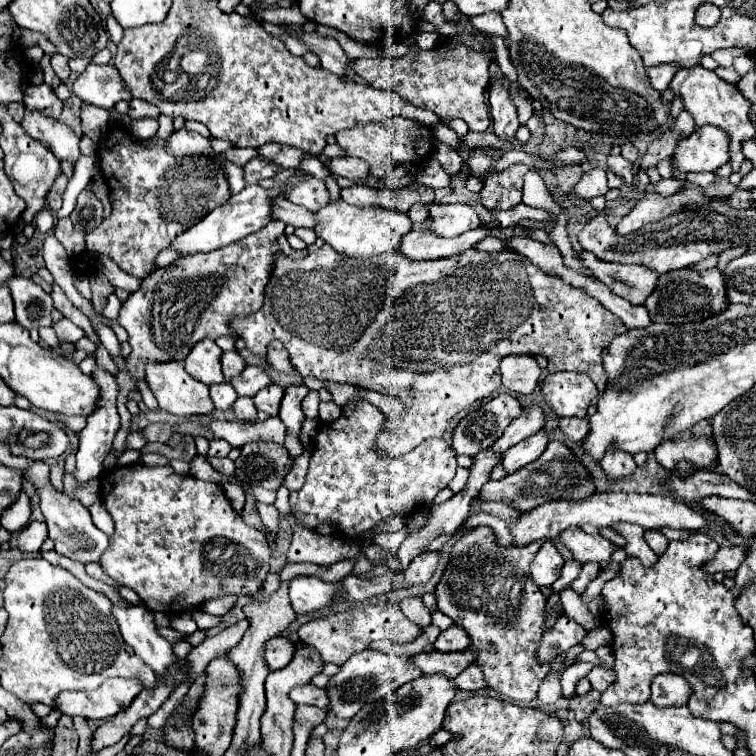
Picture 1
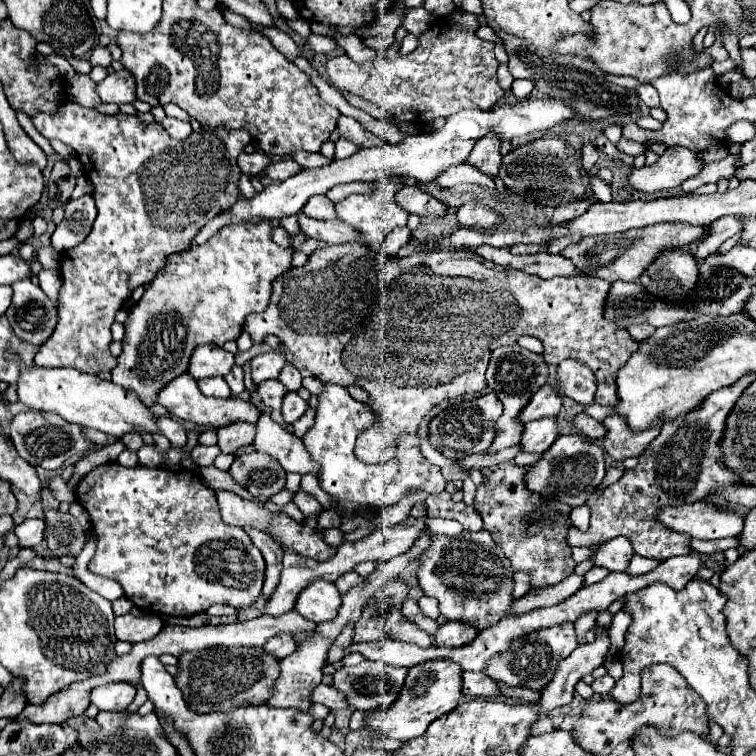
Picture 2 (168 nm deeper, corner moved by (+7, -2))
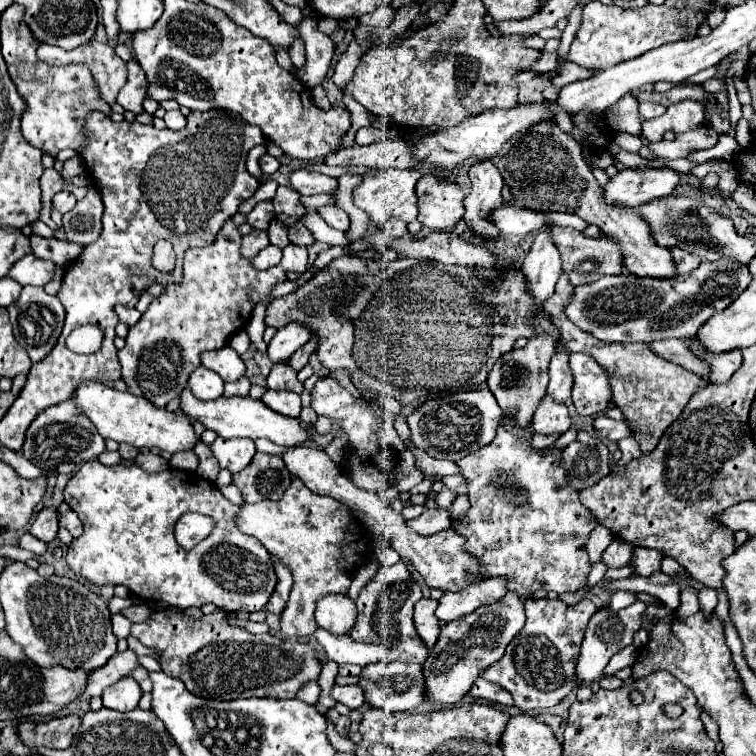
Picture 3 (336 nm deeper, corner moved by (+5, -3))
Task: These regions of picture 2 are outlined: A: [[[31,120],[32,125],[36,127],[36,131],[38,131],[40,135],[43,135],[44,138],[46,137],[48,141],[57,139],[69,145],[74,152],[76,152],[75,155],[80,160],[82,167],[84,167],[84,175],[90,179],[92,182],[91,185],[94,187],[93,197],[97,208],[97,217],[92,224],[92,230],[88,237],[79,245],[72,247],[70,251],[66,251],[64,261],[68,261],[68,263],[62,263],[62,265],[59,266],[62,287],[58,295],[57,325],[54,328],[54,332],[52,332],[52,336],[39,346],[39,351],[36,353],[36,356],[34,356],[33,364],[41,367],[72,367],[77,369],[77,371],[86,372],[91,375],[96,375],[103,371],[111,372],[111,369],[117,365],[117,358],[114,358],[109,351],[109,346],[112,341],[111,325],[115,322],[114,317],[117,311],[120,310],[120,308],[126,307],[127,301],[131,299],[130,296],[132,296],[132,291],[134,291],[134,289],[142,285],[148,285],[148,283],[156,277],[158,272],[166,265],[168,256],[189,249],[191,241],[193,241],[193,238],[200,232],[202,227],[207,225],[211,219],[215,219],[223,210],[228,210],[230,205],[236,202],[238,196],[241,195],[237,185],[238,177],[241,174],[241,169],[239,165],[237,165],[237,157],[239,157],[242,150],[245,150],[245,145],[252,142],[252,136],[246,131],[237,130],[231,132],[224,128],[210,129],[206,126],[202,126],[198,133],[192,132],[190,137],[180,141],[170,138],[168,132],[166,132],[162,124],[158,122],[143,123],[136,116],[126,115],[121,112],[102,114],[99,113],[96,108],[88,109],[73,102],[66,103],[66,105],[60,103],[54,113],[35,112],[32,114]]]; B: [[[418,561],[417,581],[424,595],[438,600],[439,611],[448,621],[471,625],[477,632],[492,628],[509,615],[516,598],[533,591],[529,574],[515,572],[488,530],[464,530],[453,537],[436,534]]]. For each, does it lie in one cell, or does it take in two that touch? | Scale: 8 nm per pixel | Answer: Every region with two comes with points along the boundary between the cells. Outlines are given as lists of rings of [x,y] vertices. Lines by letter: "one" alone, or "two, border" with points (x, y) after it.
A: one
B: two, border (514, 571), (512, 575), (512, 595), (515, 598)

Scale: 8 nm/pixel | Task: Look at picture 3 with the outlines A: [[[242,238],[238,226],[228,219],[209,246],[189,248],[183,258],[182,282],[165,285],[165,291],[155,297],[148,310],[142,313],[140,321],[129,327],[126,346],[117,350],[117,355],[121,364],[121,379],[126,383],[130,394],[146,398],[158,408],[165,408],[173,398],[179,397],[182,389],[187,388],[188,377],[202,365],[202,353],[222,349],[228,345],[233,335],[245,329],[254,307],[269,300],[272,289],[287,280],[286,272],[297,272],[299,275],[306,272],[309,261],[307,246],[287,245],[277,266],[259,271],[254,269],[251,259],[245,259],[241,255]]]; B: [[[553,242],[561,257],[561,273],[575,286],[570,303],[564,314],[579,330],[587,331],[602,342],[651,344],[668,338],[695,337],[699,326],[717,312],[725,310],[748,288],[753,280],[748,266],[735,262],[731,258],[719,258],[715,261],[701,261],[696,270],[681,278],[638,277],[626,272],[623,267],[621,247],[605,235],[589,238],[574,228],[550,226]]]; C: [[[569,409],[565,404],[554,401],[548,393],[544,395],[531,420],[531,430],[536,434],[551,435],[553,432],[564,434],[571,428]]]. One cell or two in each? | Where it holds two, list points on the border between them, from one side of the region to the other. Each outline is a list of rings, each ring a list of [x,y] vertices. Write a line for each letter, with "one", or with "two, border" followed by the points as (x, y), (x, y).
A: one
B: two, border (624, 271), (616, 274), (602, 275), (594, 281), (575, 287)
C: one

